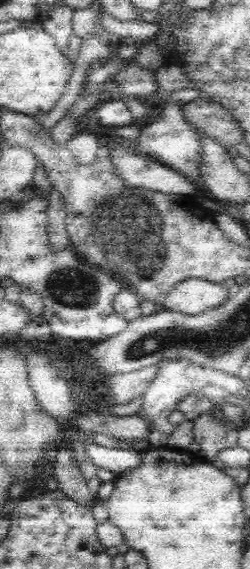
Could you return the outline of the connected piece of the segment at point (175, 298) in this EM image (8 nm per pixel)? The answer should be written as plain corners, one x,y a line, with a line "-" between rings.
182,280
168,292
163,308
195,316
223,304
228,298
227,290
221,283

